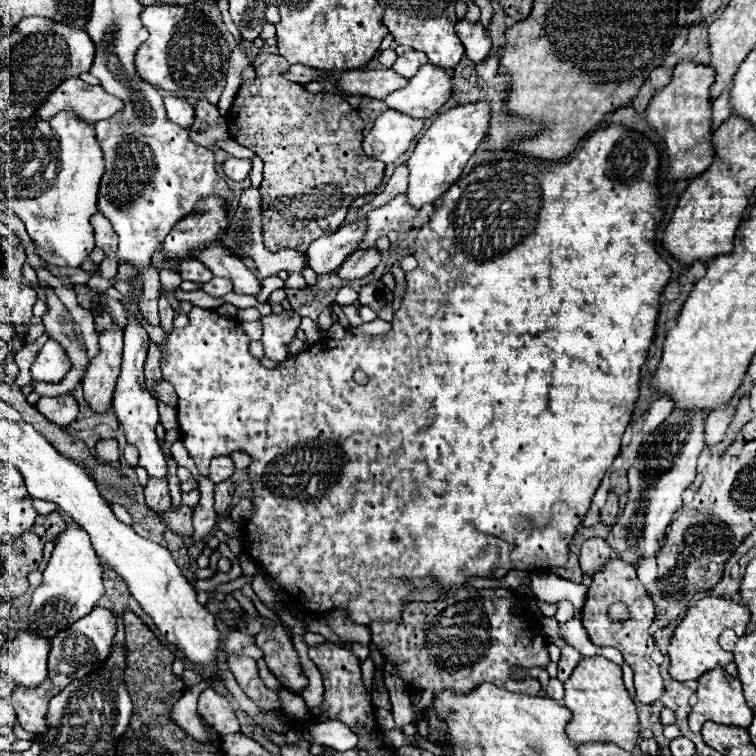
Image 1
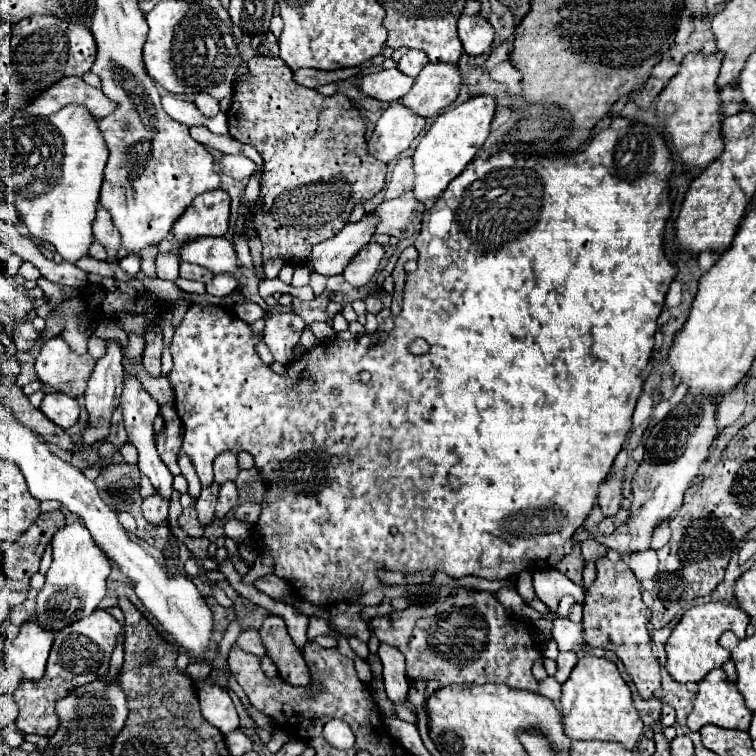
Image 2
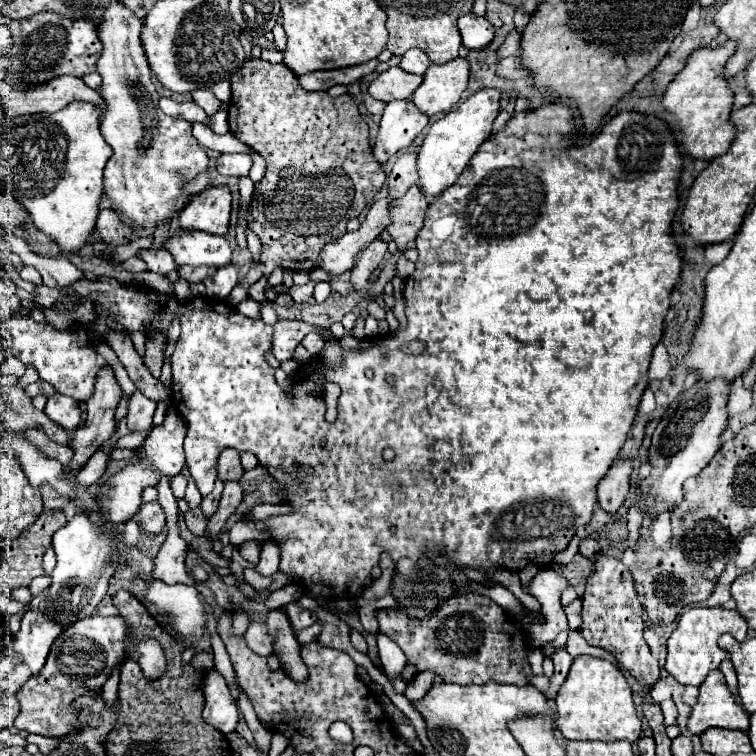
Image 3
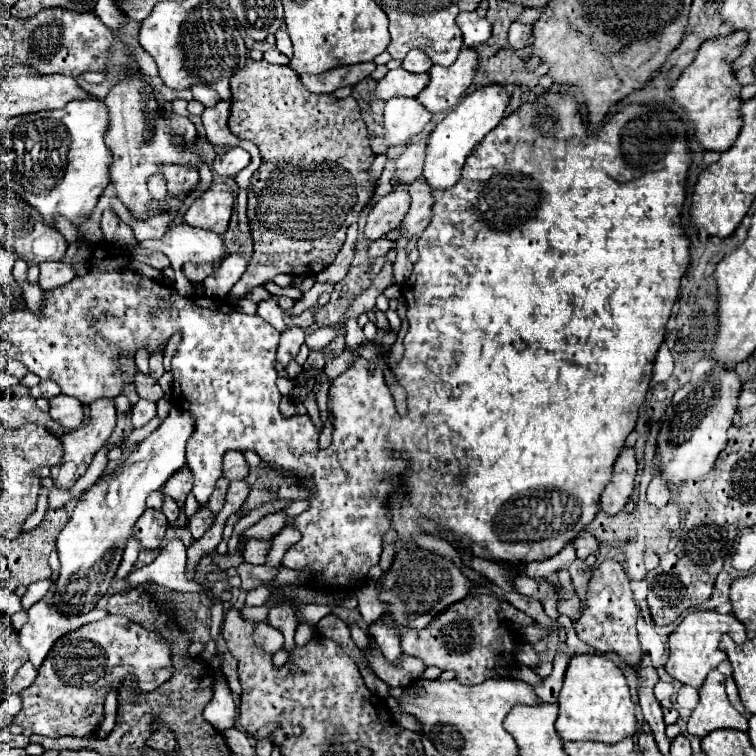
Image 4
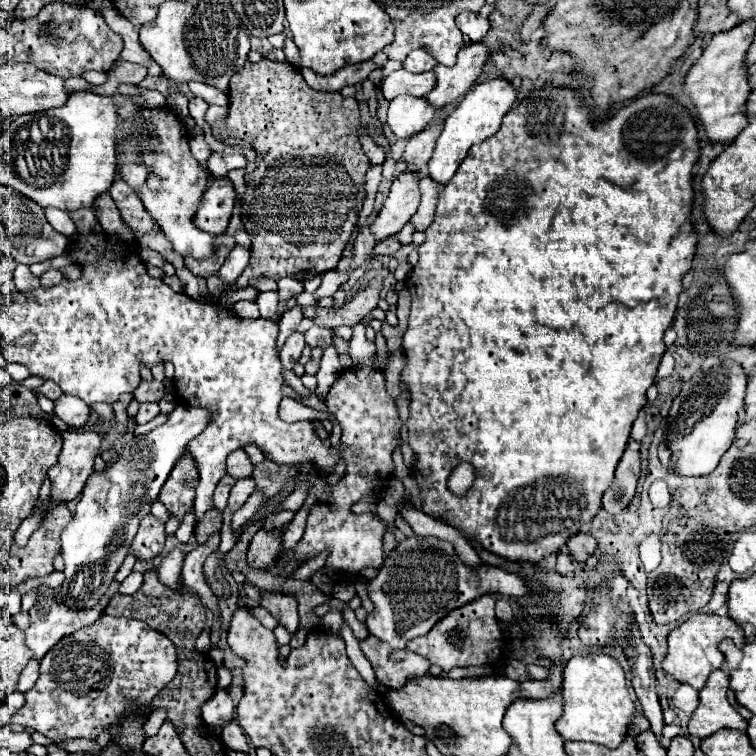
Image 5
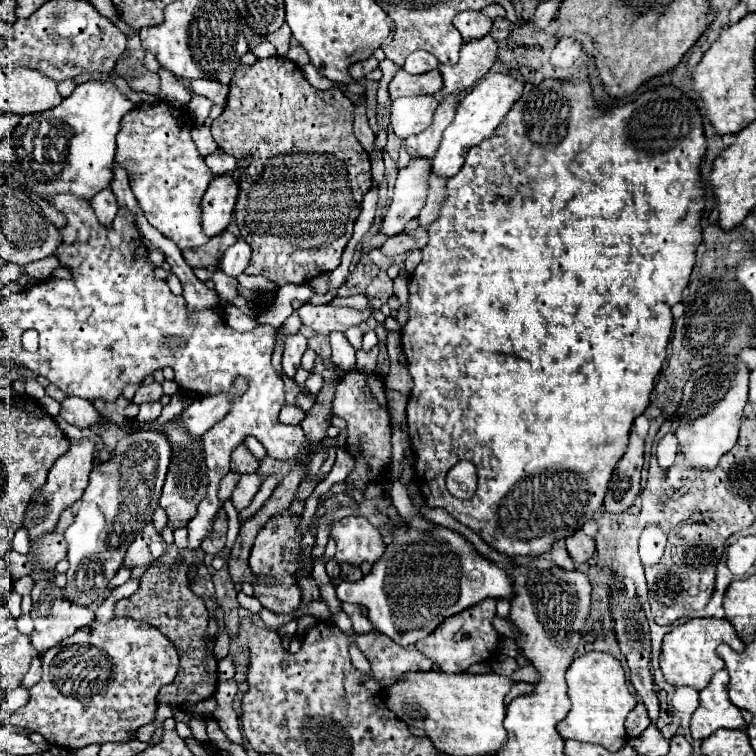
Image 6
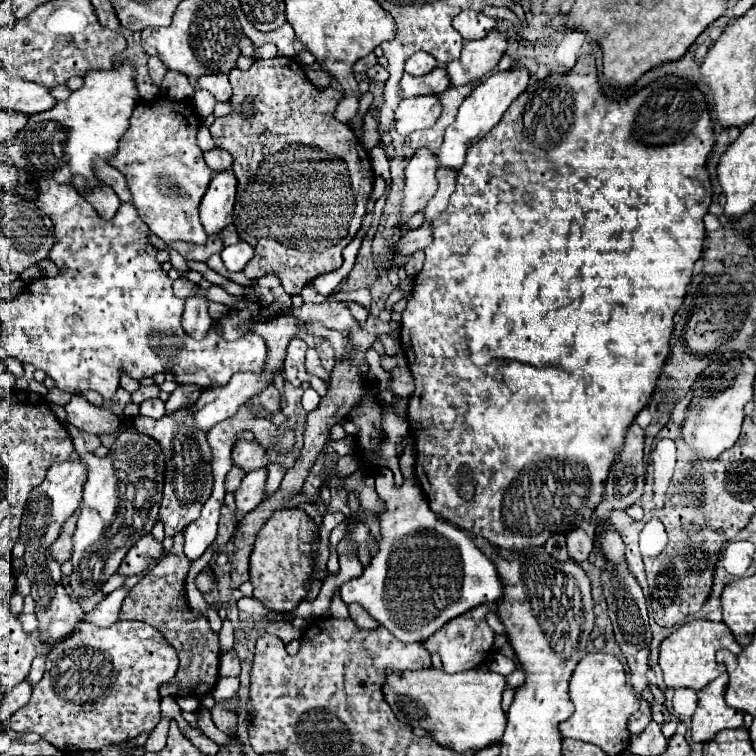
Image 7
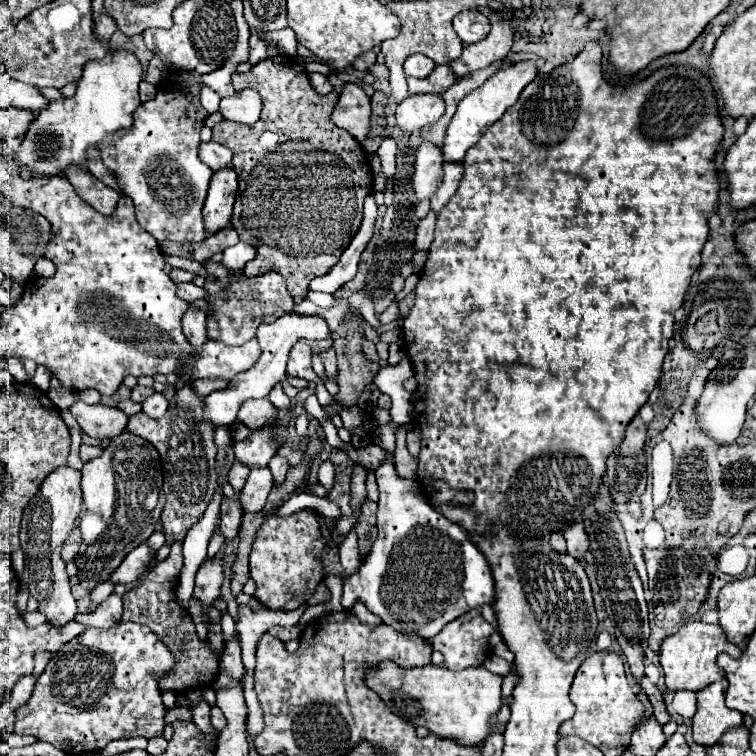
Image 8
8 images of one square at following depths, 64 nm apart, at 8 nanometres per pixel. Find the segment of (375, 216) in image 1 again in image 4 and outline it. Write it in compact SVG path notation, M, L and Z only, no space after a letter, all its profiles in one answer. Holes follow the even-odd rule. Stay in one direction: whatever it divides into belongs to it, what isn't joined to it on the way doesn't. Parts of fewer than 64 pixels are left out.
M424 178L412 182L408 190L410 190L410 208L408 208L404 220L400 222L400 226L396 228L402 234L396 240L396 248L406 248L410 238L422 234L432 216L434 196L432 196L432 190L428 188L428 184L424 184Z

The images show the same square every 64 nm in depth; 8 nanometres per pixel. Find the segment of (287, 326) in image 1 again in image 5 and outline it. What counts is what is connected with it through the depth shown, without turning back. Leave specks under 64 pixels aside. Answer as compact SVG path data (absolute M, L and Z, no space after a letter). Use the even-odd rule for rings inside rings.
M292 332L280 350L280 360L282 360L282 366L286 370L292 370L292 366L298 362L302 348L304 348L304 334Z

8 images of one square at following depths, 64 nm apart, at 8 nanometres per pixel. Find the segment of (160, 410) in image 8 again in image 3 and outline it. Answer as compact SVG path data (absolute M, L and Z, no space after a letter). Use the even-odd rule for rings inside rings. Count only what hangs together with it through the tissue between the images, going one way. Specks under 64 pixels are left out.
M134 390L134 394L128 396L128 414L126 414L128 430L148 436L148 432L152 430L154 412L156 412L156 402L146 398L140 390Z

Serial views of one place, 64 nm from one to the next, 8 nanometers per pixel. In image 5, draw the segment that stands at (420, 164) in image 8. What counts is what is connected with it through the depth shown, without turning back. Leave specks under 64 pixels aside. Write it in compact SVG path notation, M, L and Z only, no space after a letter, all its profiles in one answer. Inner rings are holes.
M402 172L394 178L388 198L382 202L380 212L370 224L370 232L376 240L384 240L402 230L402 226L410 220L412 212L418 208L418 178L412 172Z

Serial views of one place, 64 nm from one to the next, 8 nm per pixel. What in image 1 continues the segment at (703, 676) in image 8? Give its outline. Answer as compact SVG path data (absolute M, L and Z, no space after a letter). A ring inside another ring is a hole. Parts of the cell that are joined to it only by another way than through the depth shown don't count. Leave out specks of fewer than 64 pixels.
M706 596L706 598L698 600L686 612L684 620L678 624L678 628L670 640L670 646L668 646L670 676L678 682L698 680L704 672L714 670L714 668L724 668L726 664L734 662L734 656L718 646L718 636L726 628L732 628L738 636L742 636L748 622L750 622L750 610L740 602L720 598L720 596Z

